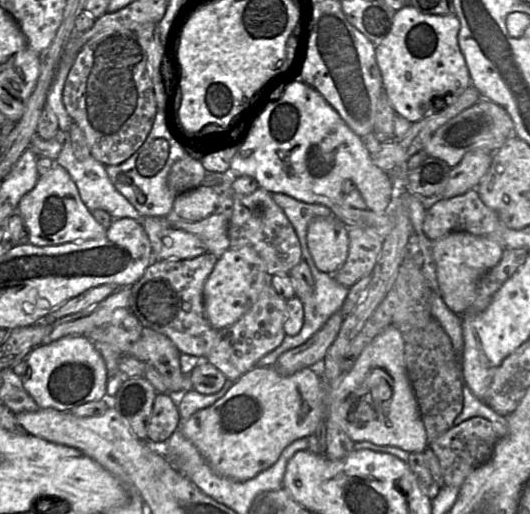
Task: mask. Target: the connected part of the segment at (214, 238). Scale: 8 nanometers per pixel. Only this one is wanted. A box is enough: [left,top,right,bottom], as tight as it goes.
[166,212,230,259]

